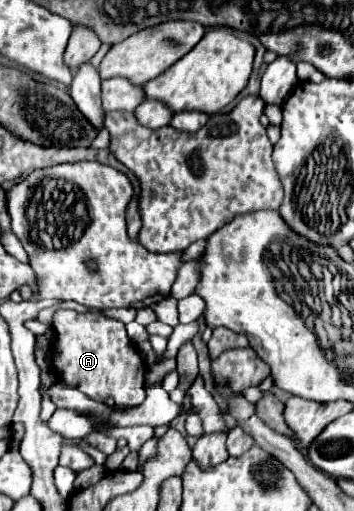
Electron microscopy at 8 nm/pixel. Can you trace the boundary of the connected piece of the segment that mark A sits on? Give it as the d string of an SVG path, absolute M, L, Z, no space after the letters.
M58 309L54 313L52 327L58 333L52 363L68 387L82 391L94 401L106 401L112 397L116 405L132 407L144 401L146 365L128 339L124 323L108 319L100 313L76 313L72 309Z

